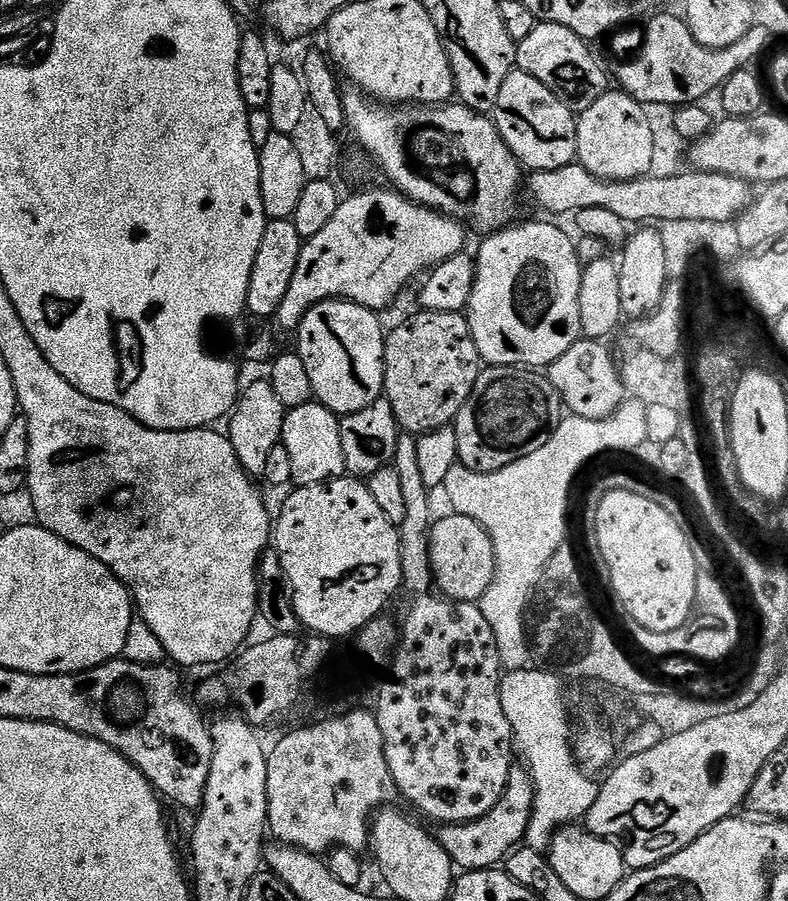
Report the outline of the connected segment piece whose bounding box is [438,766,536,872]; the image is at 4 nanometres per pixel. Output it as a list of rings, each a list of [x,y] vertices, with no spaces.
[[[513,766],[502,798],[482,818],[465,824],[446,824],[439,829],[440,845],[450,854],[453,865],[464,872],[486,872],[503,865],[511,852],[524,844],[524,835],[530,826],[534,806],[532,778],[524,766]]]

